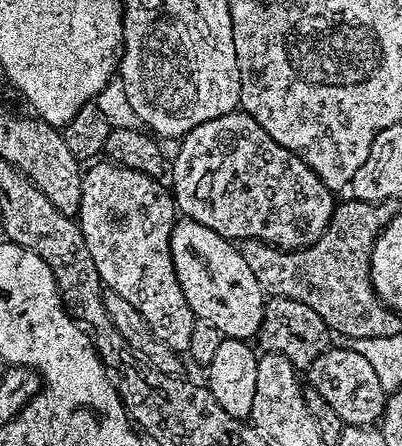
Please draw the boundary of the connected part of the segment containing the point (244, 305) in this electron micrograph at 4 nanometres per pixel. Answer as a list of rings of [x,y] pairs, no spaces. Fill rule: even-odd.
[[[180,217],[172,225],[170,253],[178,285],[196,319],[210,321],[230,339],[248,341],[259,332],[266,296],[233,240],[224,239],[198,221]]]

